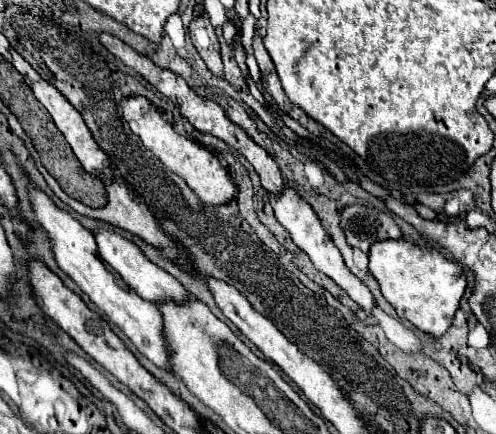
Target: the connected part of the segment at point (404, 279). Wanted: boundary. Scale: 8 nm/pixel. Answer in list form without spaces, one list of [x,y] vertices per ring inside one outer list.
[[[387,239],[373,243],[369,249],[369,273],[379,281],[383,297],[395,307],[397,315],[433,337],[441,337],[451,327],[453,315],[459,309],[459,301],[467,289],[467,275],[459,263],[447,259],[435,247],[421,247],[407,239]]]

